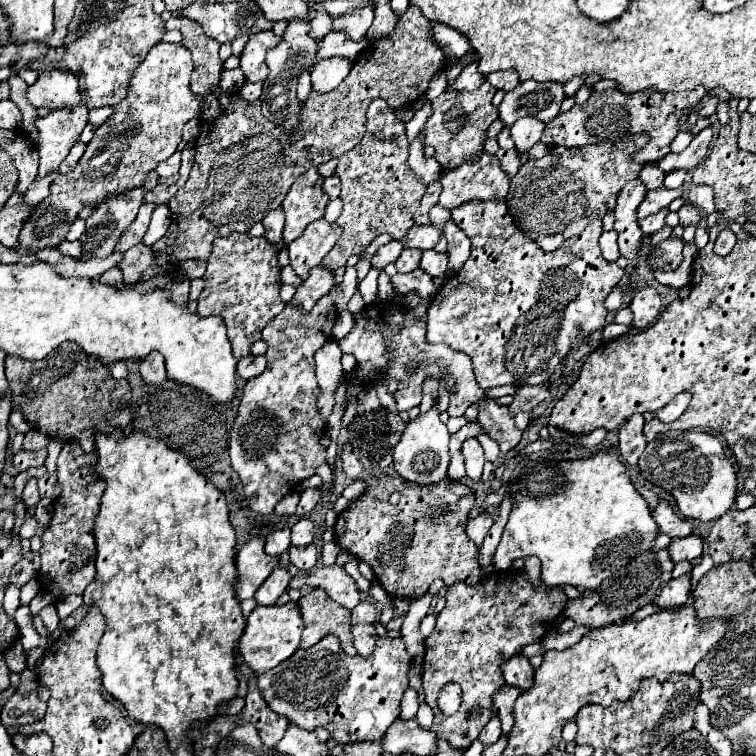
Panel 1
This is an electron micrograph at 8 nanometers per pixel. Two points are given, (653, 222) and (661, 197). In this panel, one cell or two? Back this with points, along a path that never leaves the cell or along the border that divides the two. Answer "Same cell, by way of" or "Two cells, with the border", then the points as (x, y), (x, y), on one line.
Two cells, with the border (638, 219), (644, 218), (645, 216), (648, 216), (652, 213), (659, 212), (659, 210), (663, 210), (663, 208), (668, 208)

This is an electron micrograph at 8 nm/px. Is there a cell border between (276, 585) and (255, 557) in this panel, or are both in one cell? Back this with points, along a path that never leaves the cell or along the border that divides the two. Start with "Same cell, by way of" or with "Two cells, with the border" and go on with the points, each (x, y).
Two cells, with the border (254, 598), (255, 592), (267, 581), (267, 578), (270, 578), (271, 572), (279, 565)

